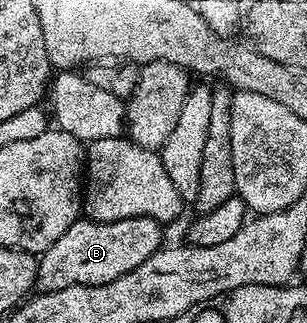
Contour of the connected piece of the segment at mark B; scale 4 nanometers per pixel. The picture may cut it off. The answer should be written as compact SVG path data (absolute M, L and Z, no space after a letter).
M82 217L55 241L47 250L40 252L37 264L37 287L41 291L71 289L75 285L103 285L139 269L147 257L161 250L162 224L151 217L131 217L114 223L96 223L95 220Z

